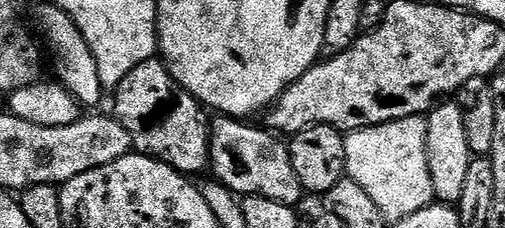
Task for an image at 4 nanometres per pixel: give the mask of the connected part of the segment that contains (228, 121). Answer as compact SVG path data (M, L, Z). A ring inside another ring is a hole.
M223 114L215 118L217 120L213 119L210 124L208 140L211 175L241 198L274 198L274 202L296 208L299 200L305 199L306 193L298 182L298 174L294 174L294 162L290 162L287 143L263 127L255 128L252 122Z

